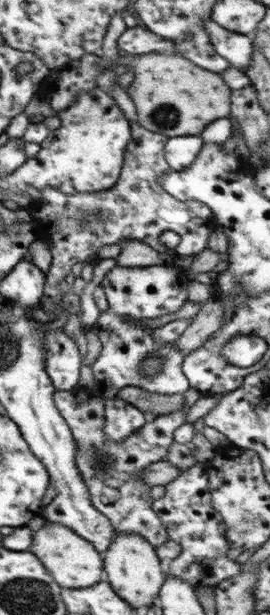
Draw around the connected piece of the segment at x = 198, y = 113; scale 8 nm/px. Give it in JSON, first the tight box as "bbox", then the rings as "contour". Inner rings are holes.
{"bbox":[126,54,232,137],"contour":[[[145,54],[136,57],[135,78],[126,89],[137,108],[139,124],[147,131],[171,137],[198,136],[203,133],[205,126],[218,118],[230,117],[230,94],[232,90],[221,78],[220,73],[213,74],[203,68],[197,68],[193,62],[185,60],[183,56],[163,56],[163,54]]]}

